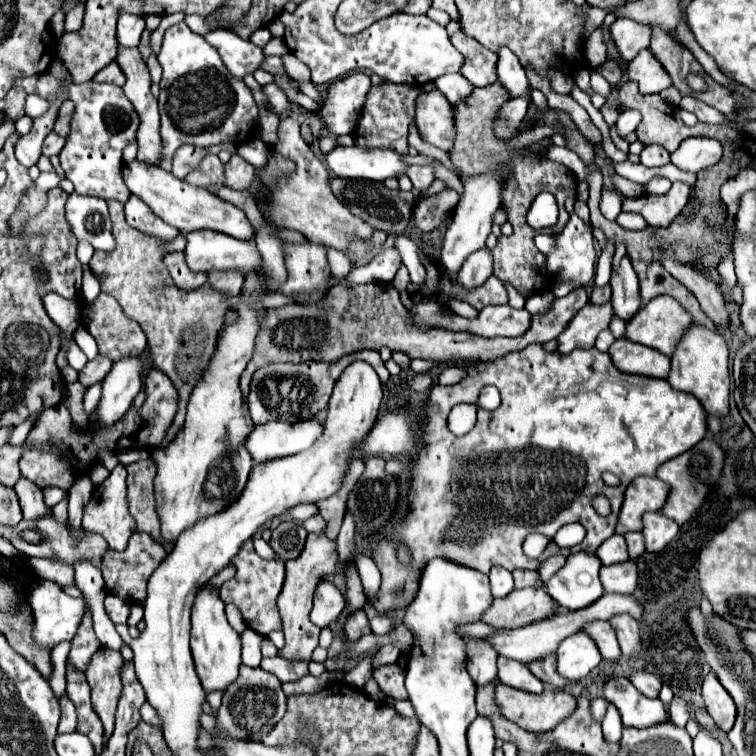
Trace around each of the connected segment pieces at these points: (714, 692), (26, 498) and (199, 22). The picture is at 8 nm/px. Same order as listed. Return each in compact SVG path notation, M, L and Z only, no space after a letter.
M712 672L704 678L702 698L704 698L706 710L714 718L716 726L722 728L724 732L728 732L736 720L736 704L732 700L732 696L728 694L728 690L720 684L720 680Z
M20 476L14 490L18 494L24 520L34 520L36 516L44 516L44 512L48 512L48 506L42 500L42 490L34 482L30 482L28 478Z
M186 16L184 18L184 22L190 26L190 30L192 32L196 32L196 34L204 34L204 32L210 32L210 26L204 22L206 18L202 18L202 16Z

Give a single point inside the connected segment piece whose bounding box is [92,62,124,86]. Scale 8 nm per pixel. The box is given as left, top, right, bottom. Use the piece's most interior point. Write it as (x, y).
(111, 73)

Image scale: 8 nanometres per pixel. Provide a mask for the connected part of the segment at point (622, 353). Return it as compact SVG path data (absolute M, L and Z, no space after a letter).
M620 338L612 344L608 354L620 372L644 374L644 376L652 376L652 378L668 376L670 358L648 346Z

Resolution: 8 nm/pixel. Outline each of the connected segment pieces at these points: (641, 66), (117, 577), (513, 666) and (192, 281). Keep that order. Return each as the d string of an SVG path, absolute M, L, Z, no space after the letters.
M648 50L638 52L638 56L628 62L626 76L628 80L638 84L640 94L660 94L670 86L668 74L664 72L664 68L660 68L660 62Z
M136 532L130 538L130 544L124 552L114 552L108 550L104 556L104 580L106 580L106 588L112 594L127 594L128 599L135 602L143 602L147 594L148 576L152 570L156 570L156 566L166 558L166 550L162 544L158 544L152 536L148 534L140 534Z
M498 656L498 680L524 692L540 694L544 690L544 684L522 662L508 660L502 656Z
M184 252L166 254L164 264L168 266L169 274L180 290L194 290L206 282L206 273L198 272L197 274L186 268Z

